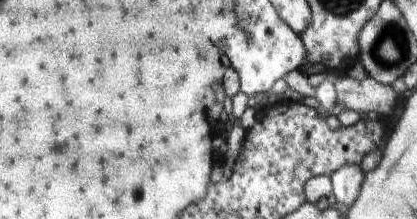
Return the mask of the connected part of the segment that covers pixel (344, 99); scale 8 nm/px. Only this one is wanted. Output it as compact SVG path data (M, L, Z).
M342 76L336 82L338 88L338 104L354 110L354 112L378 112L378 116L390 116L398 106L398 90L394 86L386 86L374 78L366 78L362 82Z

